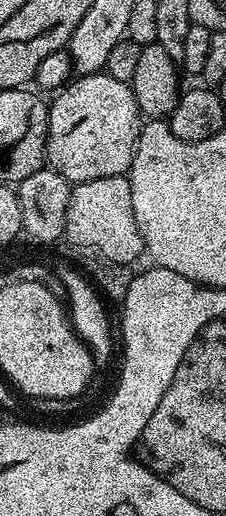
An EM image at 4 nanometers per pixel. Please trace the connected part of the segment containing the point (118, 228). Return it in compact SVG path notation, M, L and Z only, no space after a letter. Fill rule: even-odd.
M130 177L102 178L72 185L65 238L75 246L96 250L95 254L108 262L135 264L145 247L137 228L137 216L133 216Z

